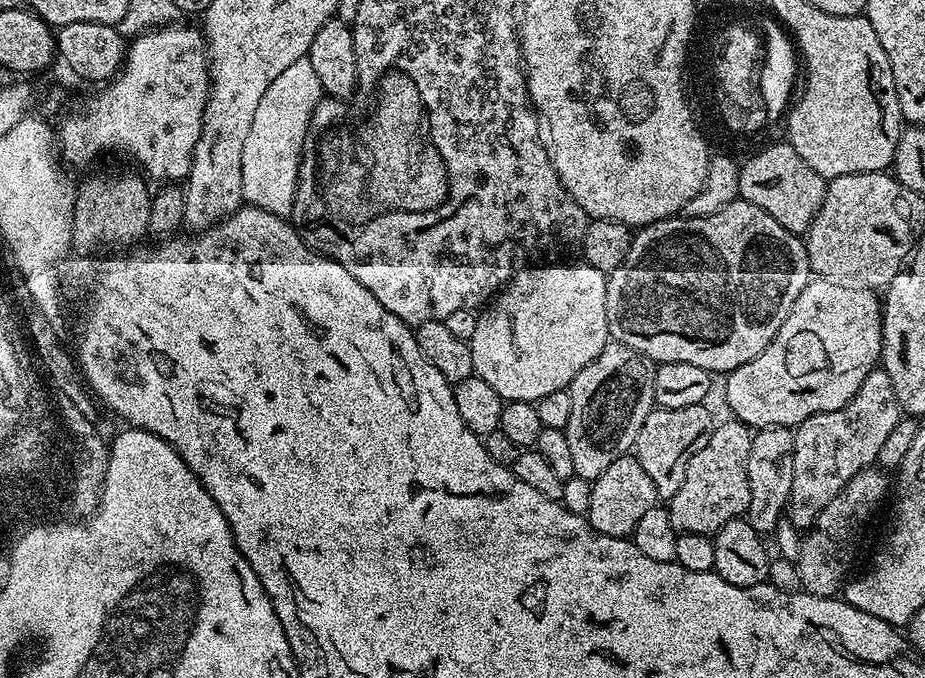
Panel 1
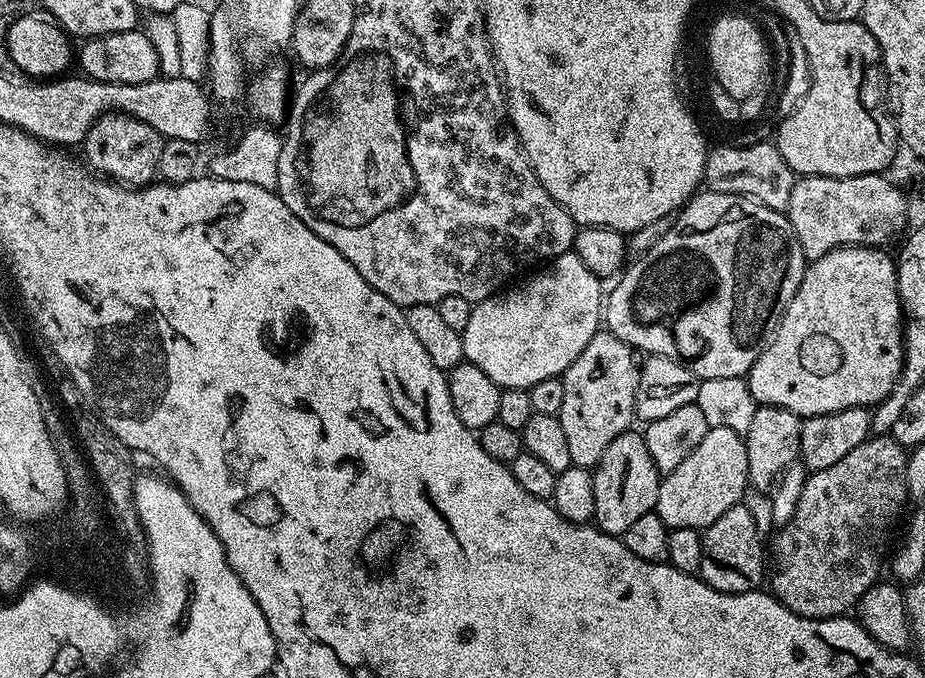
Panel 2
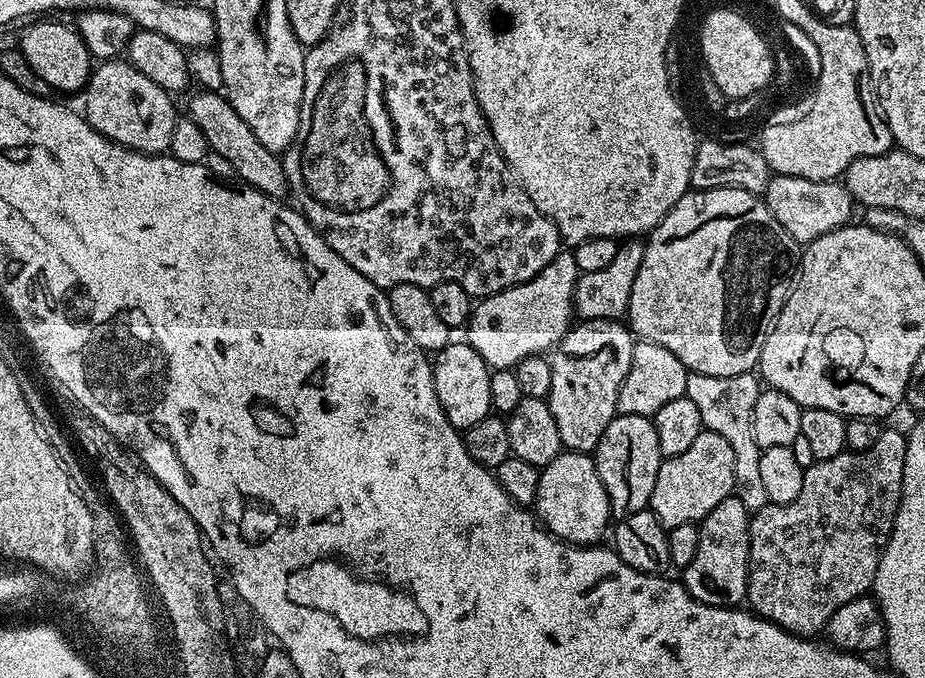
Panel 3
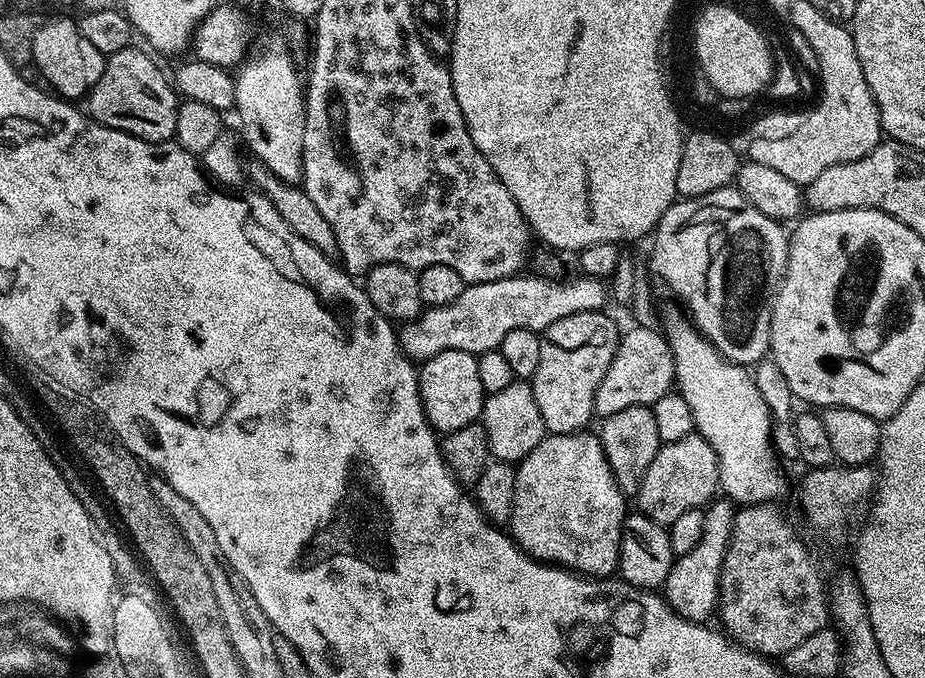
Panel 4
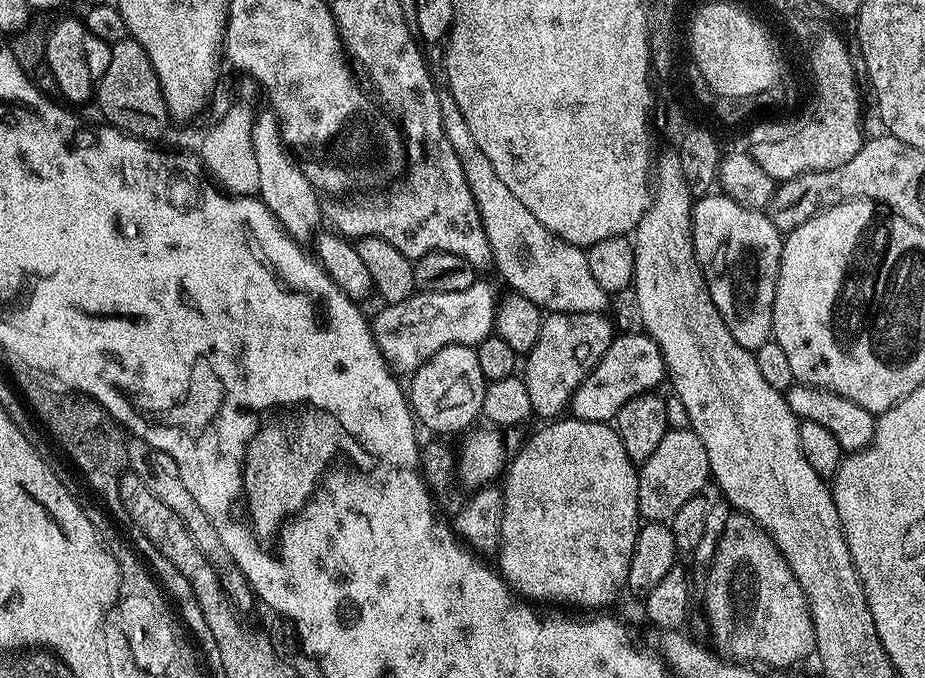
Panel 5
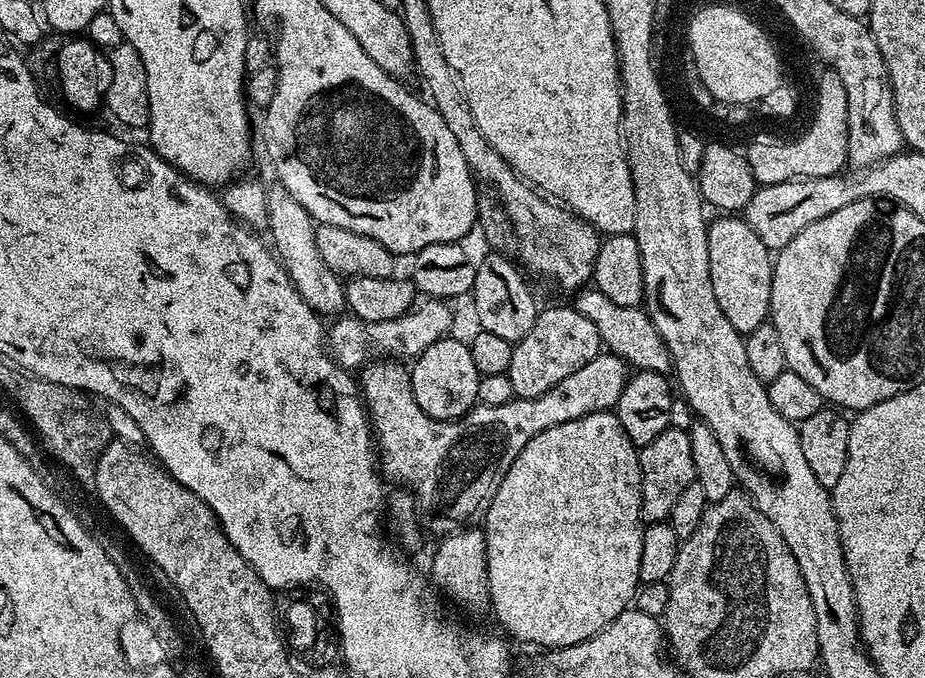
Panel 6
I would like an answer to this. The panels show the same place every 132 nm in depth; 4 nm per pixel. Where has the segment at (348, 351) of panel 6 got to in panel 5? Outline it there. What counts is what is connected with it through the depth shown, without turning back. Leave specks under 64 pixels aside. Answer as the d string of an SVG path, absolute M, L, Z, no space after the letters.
M484 278L466 286L466 290L417 291L397 304L384 304L381 312L376 317L371 317L372 341L393 373L411 374L446 346L475 346L493 335L497 303L497 297L492 297L492 288Z

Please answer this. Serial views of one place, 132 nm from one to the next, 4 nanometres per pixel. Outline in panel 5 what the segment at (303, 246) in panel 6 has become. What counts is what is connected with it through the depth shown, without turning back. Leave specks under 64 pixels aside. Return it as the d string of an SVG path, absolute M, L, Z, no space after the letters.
M262 115L253 126L253 144L255 160L258 161L259 193L258 199L274 214L274 218L284 228L284 233L300 246L306 245L314 236L312 228L319 229L320 216L322 220L322 208L320 212L320 200L317 190L300 170L300 165L290 155L287 147L280 138L280 128L271 115Z

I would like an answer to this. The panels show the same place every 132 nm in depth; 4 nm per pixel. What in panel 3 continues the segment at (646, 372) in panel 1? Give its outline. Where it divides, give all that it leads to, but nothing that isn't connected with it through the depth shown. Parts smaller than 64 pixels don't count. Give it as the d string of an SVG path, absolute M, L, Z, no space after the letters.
M580 320L573 323L551 353L550 394L546 399L550 414L554 414L554 422L558 425L561 445L567 451L595 453L606 426L610 426L610 422L618 414L618 390L630 370L633 343L634 336L627 323L620 320Z

